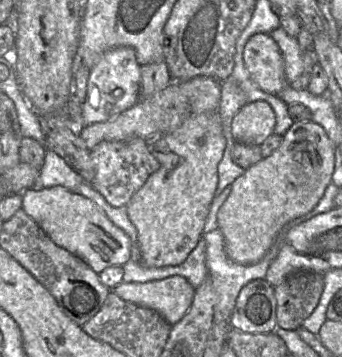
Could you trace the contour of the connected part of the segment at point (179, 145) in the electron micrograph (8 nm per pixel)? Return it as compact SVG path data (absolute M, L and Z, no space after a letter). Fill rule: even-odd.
M219 112L212 114L191 114L179 127L176 129L164 133L157 138L149 141L149 151L153 157L159 162L159 168L153 174L151 174L143 186L132 196L127 207L127 214L135 226L137 231L137 239L140 247L141 258L139 263L144 267L166 267L177 266L183 263L189 254L195 249L200 238L203 236L203 227L209 208L213 198L215 197L215 191L218 183L218 164L222 159L224 149L226 146L226 138L223 134L221 118Z

